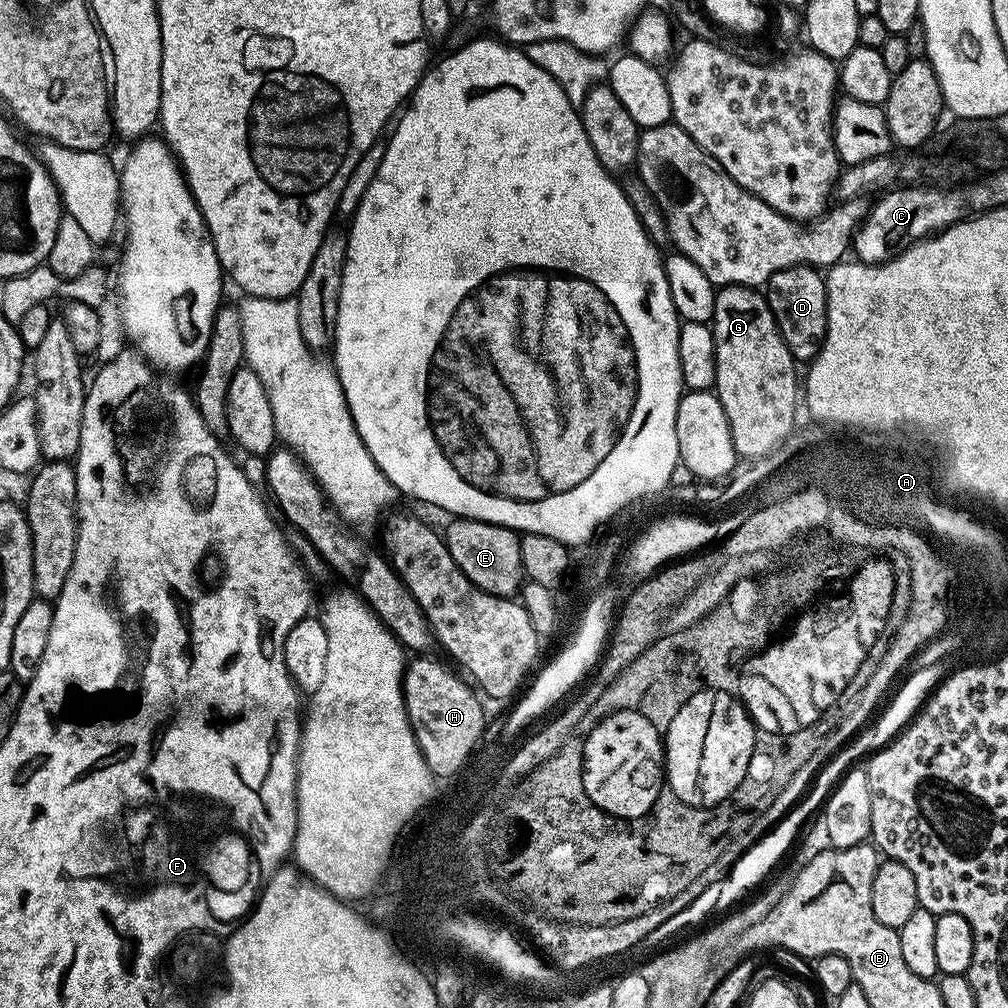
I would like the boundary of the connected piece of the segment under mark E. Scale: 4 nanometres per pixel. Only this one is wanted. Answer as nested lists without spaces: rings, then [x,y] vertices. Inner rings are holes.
[[[455,517],[450,522],[447,530],[444,530],[445,544],[468,580],[492,596],[513,597],[524,580],[520,536],[516,530],[468,517]]]

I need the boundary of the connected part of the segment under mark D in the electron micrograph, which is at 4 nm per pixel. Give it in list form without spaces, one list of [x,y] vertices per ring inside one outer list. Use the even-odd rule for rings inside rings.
[[[812,266],[783,268],[768,279],[766,295],[792,359],[797,362],[815,360],[820,347],[824,345],[828,329],[828,289],[825,277]]]

